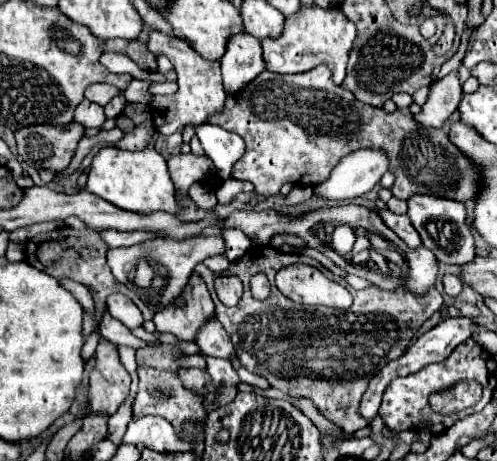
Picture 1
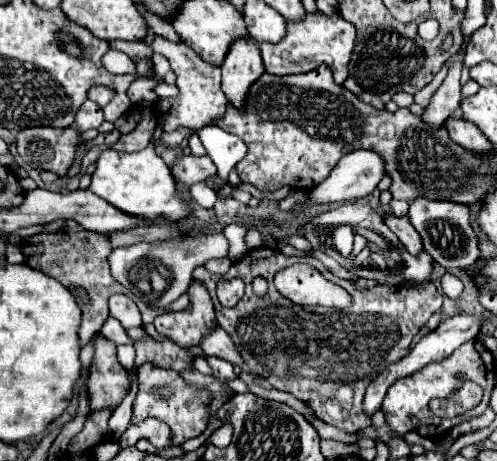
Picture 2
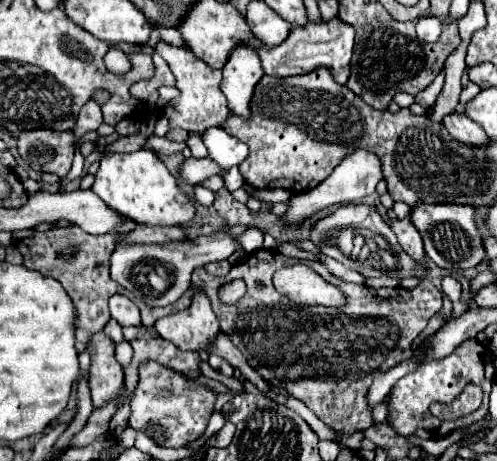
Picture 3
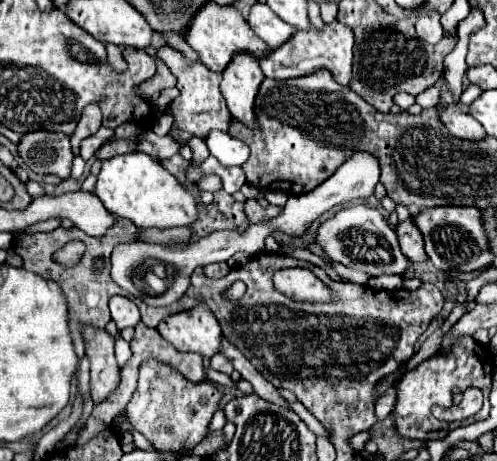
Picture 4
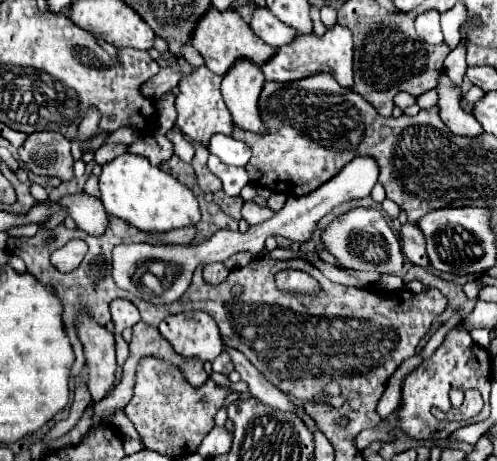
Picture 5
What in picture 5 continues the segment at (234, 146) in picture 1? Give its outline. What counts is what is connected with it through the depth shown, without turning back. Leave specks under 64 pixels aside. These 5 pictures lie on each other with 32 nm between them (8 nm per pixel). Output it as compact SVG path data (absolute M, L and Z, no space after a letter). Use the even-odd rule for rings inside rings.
M224 134L212 136L208 150L228 166L244 166L250 160L250 148L244 142Z

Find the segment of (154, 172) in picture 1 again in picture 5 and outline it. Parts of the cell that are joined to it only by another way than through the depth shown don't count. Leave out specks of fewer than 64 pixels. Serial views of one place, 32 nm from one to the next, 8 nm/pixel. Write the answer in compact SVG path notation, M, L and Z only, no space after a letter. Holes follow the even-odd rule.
M122 154L102 166L100 174L100 200L108 214L118 216L142 232L194 226L200 220L200 208L196 196L180 184L172 174L160 166L150 164L146 156Z

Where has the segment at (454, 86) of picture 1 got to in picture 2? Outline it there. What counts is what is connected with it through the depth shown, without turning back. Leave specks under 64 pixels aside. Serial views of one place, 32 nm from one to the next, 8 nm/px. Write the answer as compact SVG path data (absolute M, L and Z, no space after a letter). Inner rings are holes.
M458 52L448 60L452 66L440 88L432 94L430 104L422 112L422 120L430 126L442 126L460 106L460 70L462 70L462 60L464 56Z

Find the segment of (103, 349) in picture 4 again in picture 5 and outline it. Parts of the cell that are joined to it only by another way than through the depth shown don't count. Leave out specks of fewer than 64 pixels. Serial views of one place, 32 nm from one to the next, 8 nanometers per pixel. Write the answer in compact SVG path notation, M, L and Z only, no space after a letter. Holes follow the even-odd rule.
M88 316L78 320L78 338L84 346L84 356L90 368L88 390L94 402L100 402L110 394L116 382L116 356L114 356L114 336L98 326Z

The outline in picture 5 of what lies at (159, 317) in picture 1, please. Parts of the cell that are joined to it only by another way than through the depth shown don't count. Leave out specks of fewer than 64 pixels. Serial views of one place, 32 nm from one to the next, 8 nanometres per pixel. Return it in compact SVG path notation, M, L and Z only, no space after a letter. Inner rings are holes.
M182 312L168 316L158 326L160 334L182 356L198 356L202 362L212 362L222 352L220 330L206 312Z

